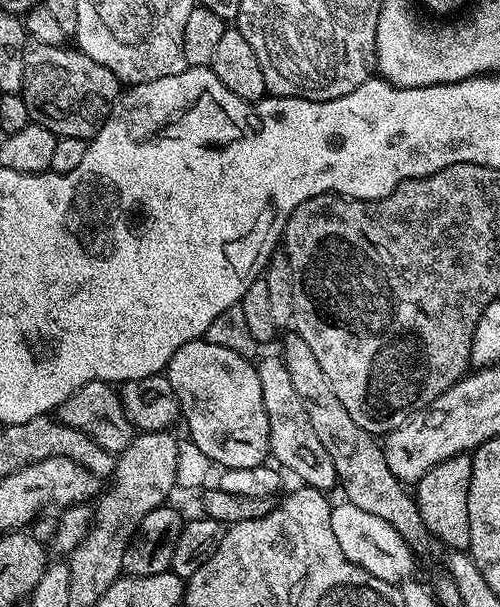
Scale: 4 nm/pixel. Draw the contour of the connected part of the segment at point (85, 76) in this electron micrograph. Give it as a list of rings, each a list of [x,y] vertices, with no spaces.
[[[28,40],[25,47],[25,83],[21,96],[25,99],[25,107],[29,107],[29,115],[34,124],[49,127],[56,137],[81,139],[88,142],[96,137],[101,126],[111,116],[111,108],[121,92],[121,82],[109,67],[101,67],[97,59],[89,59],[78,47],[66,49],[66,44],[50,45],[35,40]]]

